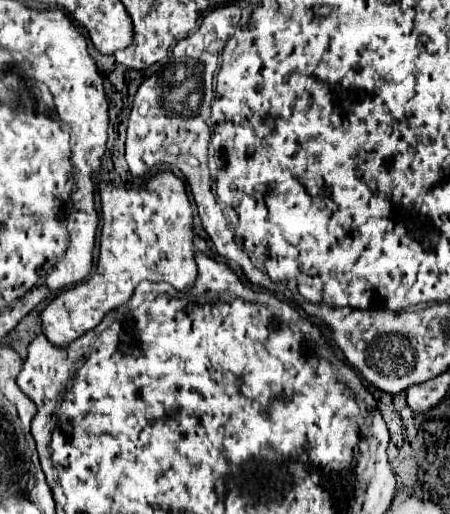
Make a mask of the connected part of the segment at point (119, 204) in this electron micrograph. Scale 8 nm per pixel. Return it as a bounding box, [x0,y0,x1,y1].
[41,172,197,346]

